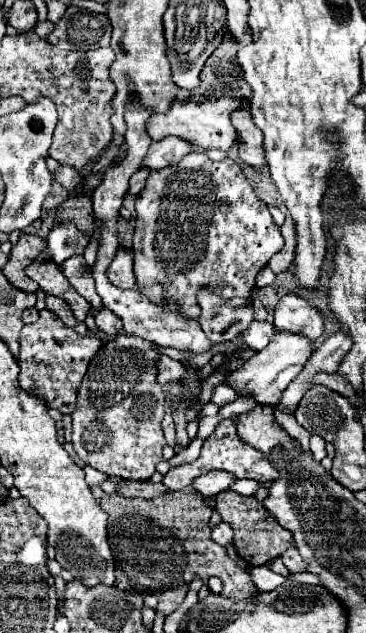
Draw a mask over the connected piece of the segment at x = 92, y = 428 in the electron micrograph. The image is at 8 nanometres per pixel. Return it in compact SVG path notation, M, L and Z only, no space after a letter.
M120 333L114 341L104 343L104 347L94 355L78 387L76 409L72 411L72 445L84 463L106 475L148 481L154 475L158 461L162 459L162 447L166 441L160 423L164 417L166 397L164 389L156 381L156 357L160 357L160 353L156 351L154 343Z

